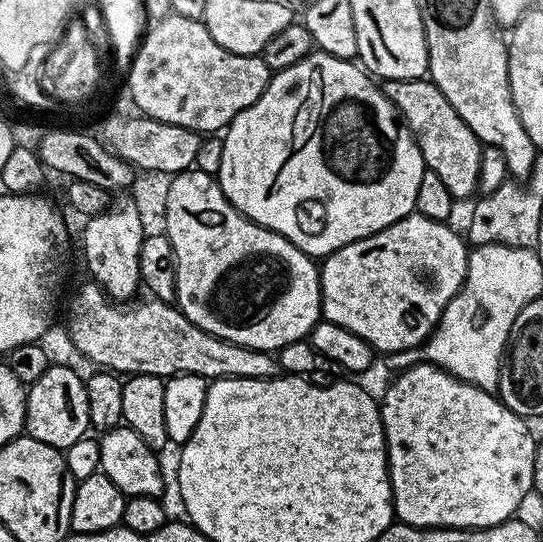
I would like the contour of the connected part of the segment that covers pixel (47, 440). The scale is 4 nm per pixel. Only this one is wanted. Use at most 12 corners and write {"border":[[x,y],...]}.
{"border":[[50,365],[28,387],[28,437],[62,452],[86,437],[85,378]]}

